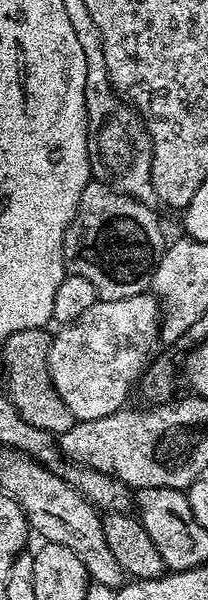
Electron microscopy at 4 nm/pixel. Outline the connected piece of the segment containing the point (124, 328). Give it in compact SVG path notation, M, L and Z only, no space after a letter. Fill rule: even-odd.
M152 293L136 294L123 300L103 302L98 300L83 312L74 322L62 325L49 343L49 379L59 392L63 404L78 422L99 420L122 409L133 390L133 385L144 375L146 366L154 353L153 345L158 345L161 333L161 307Z

